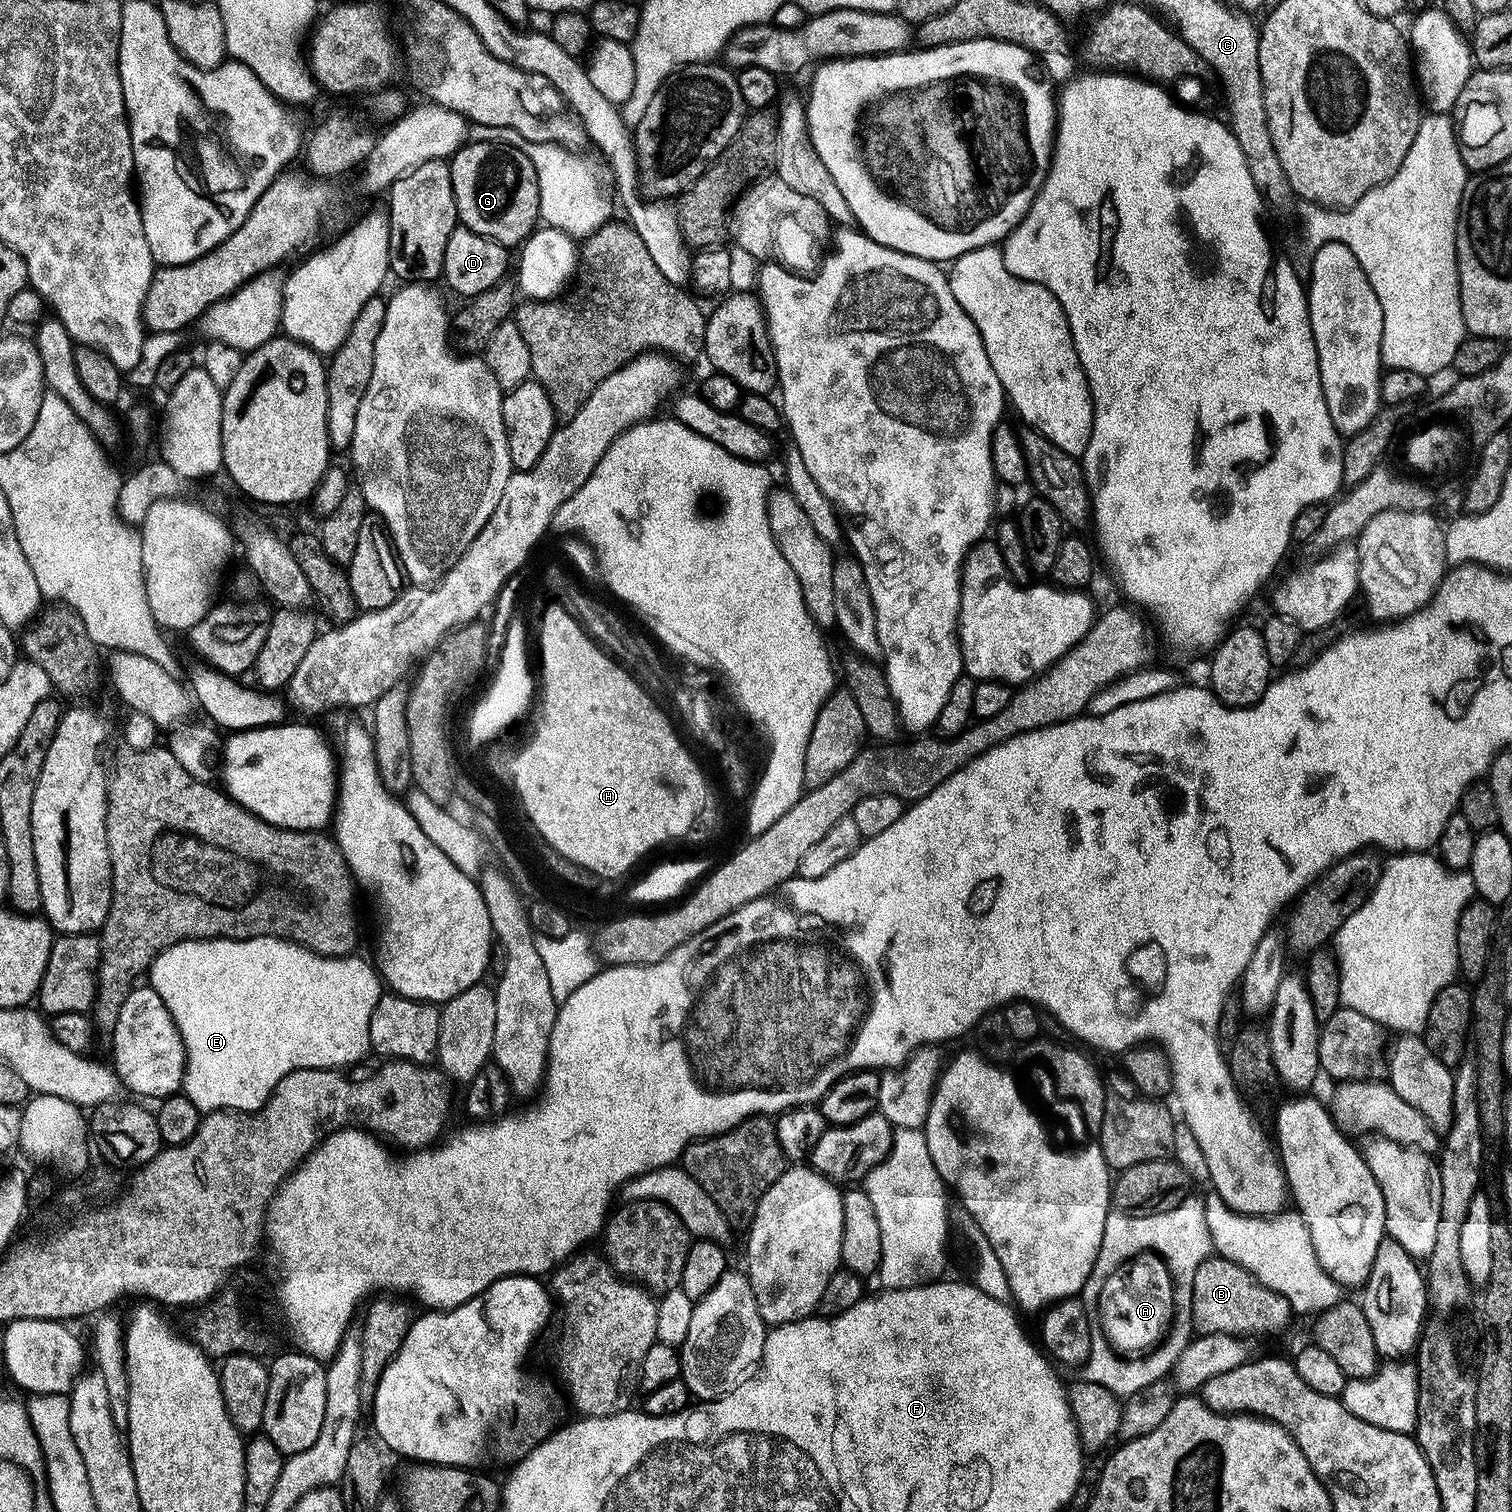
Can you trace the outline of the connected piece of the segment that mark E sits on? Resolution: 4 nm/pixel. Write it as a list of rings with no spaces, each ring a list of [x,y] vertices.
[[[259,936],[253,940],[183,940],[181,944],[170,946],[156,957],[150,969],[150,987],[156,991],[158,998],[166,1002],[166,1010],[174,1018],[178,1030],[182,1034],[186,1050],[186,1066],[184,1067],[183,1095],[200,1108],[201,1113],[231,1110],[233,1112],[257,1112],[270,1098],[274,1086],[282,1082],[294,1070],[303,1068],[347,1069],[347,1064],[356,1064],[364,1055],[369,1055],[370,1014],[374,1014],[374,1006],[382,995],[382,981],[377,969],[368,964],[360,954],[351,956],[319,956],[303,944],[294,944],[290,940],[279,940],[273,936]]]

